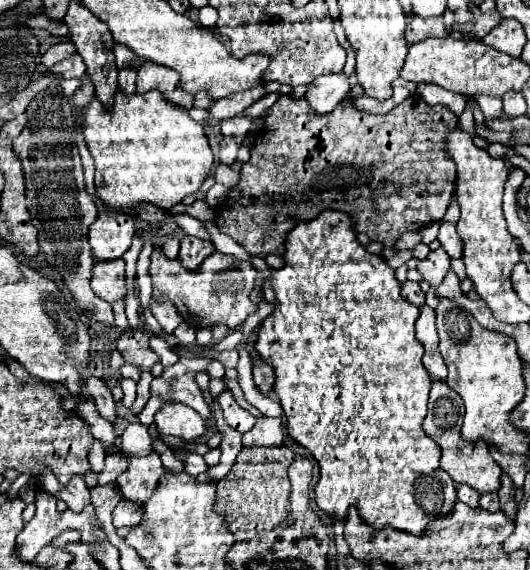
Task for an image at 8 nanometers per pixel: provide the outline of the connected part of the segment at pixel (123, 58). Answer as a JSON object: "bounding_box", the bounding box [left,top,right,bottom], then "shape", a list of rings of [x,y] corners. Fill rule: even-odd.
{"bounding_box":[113,44,135,68],"shape":[[[115,44],[113,52],[117,58],[117,68],[121,68],[121,64],[133,64],[133,60],[135,60],[133,52],[129,52],[129,48],[121,48],[121,44]]]}

